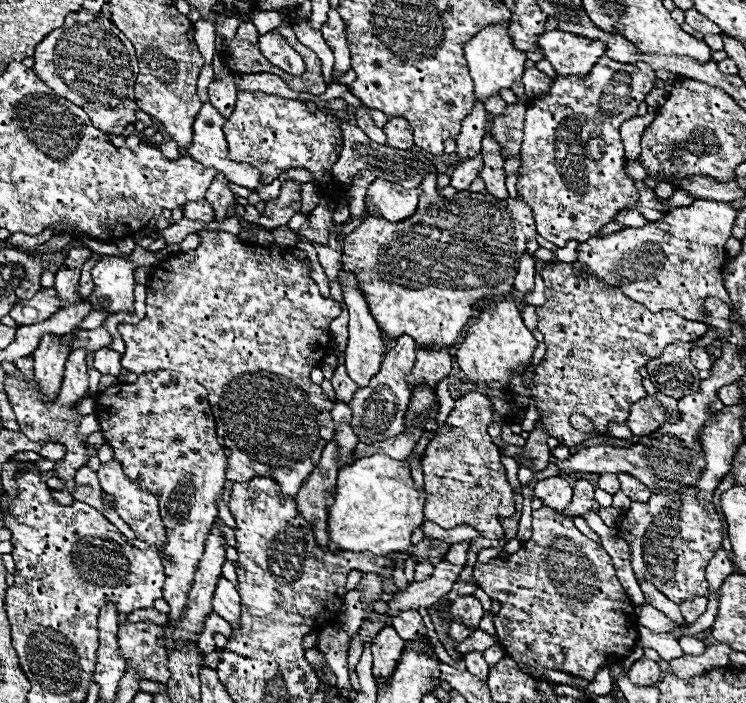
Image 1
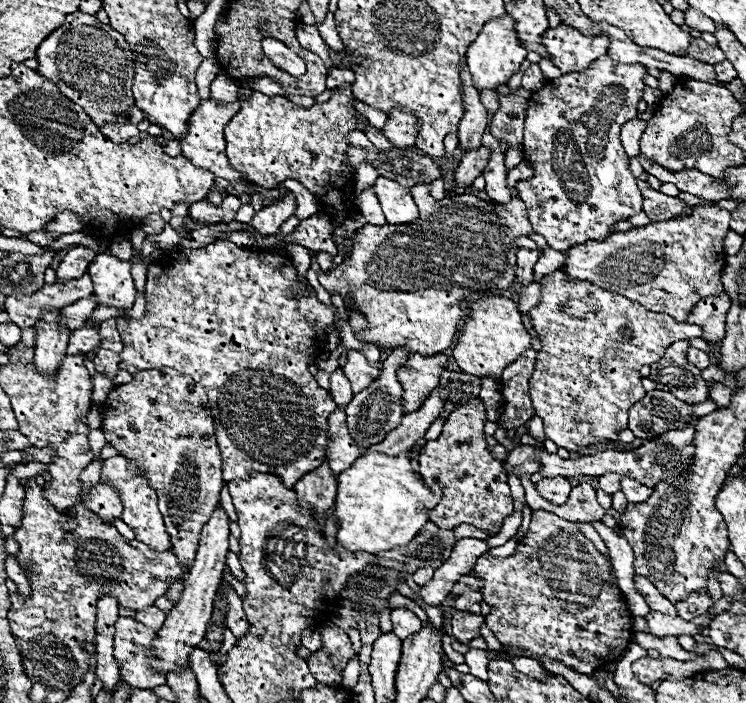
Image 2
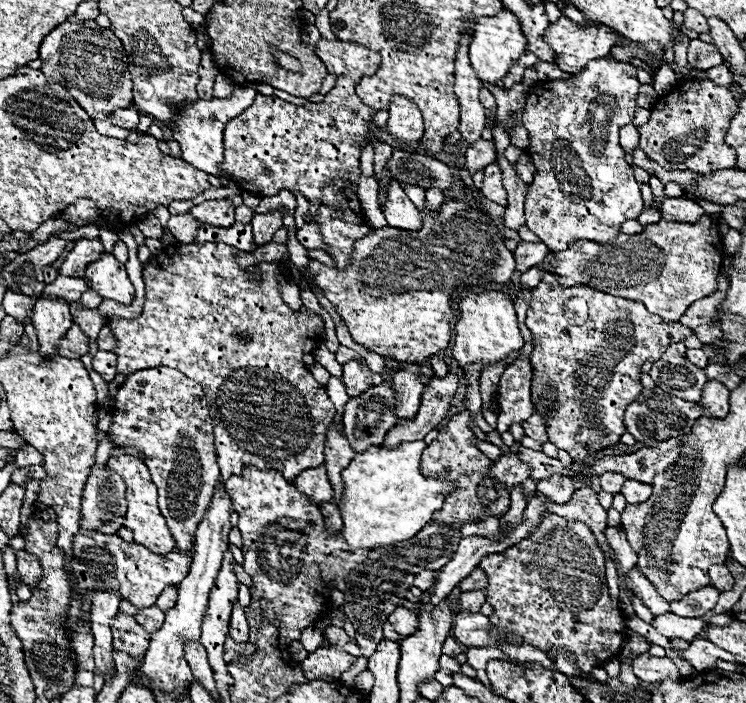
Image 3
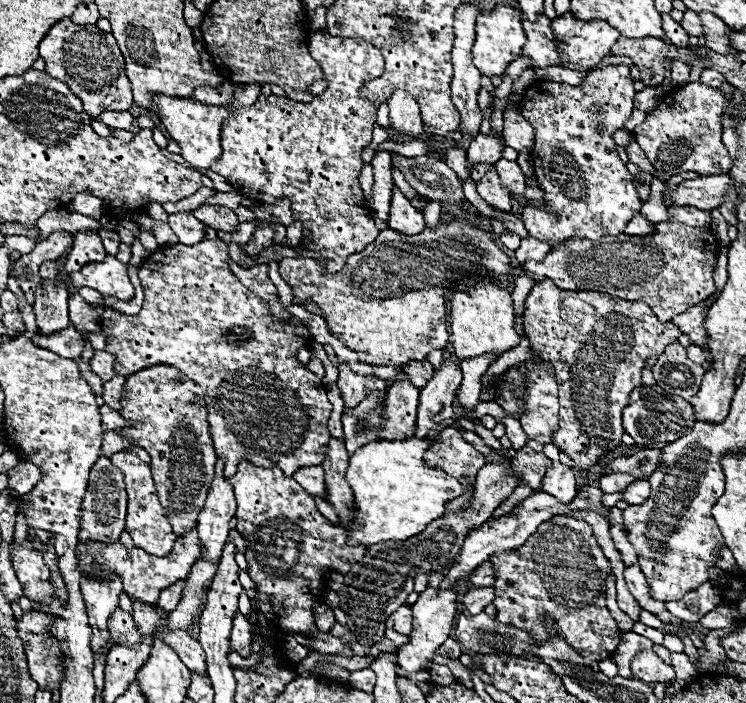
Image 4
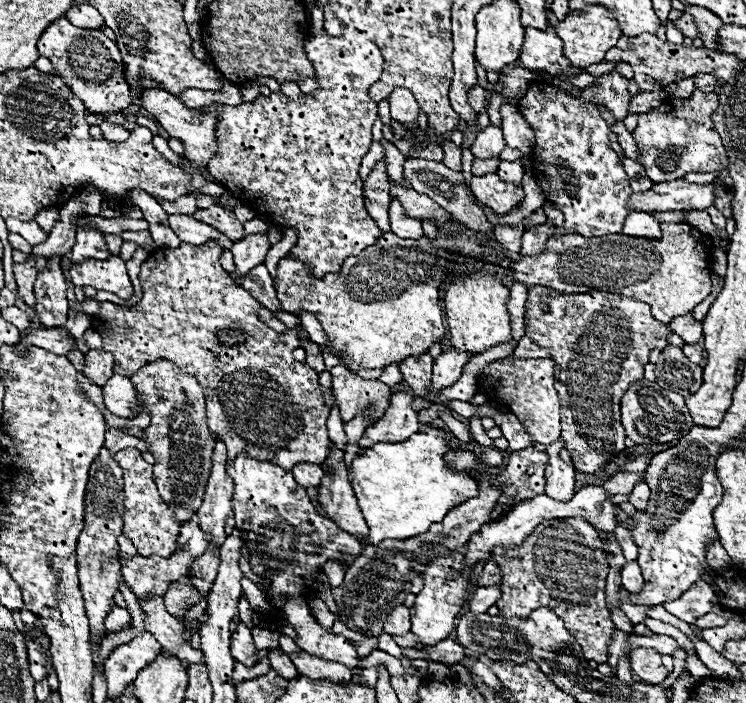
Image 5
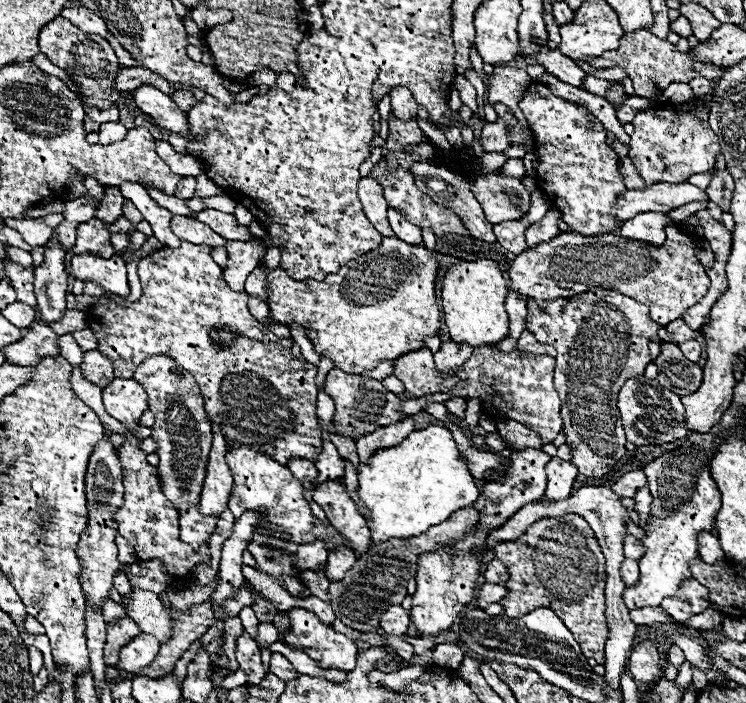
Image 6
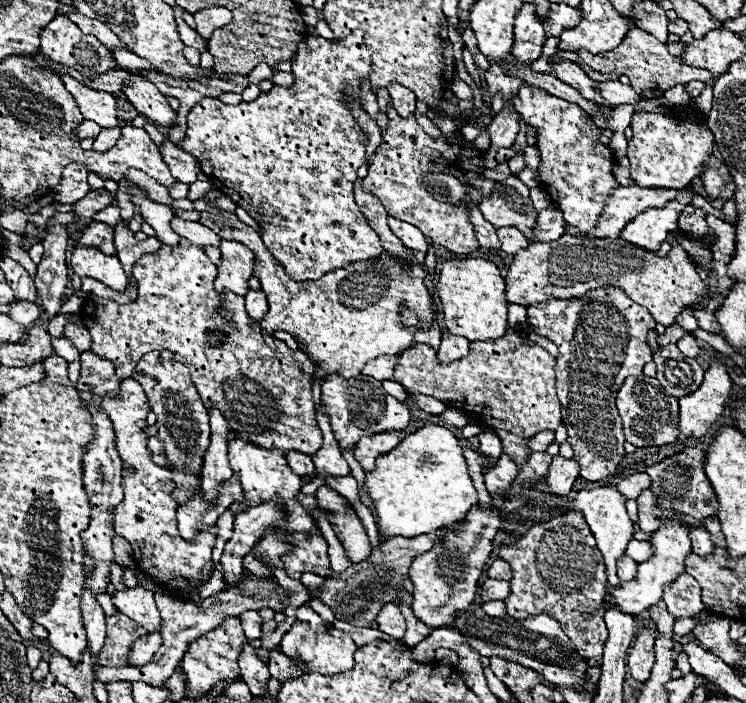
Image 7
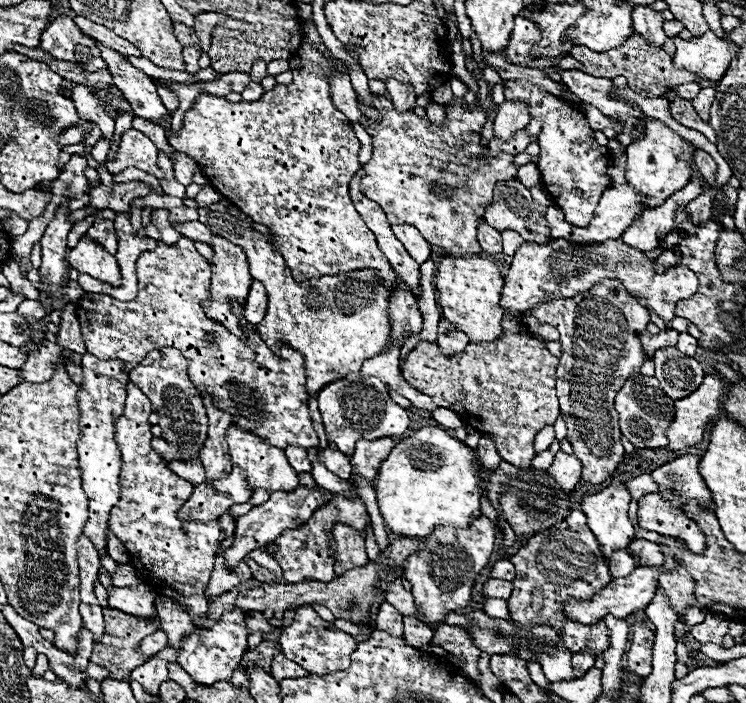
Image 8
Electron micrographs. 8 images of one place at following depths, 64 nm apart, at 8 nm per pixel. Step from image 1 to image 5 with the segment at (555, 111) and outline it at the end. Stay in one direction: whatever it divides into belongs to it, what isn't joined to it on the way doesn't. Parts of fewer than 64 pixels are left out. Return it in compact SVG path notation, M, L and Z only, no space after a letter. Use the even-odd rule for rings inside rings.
M604 74L598 80L600 80L600 84L596 84L594 88L582 90L580 98L566 96L556 86L550 86L550 84L544 84L544 82L534 82L528 88L526 96L518 104L522 116L528 120L528 124L532 126L532 130L536 134L536 146L534 146L534 152L532 152L534 176L536 176L538 184L542 186L546 200L552 202L564 214L564 226L556 228L554 236L580 234L580 236L592 238L592 236L620 234L622 226L624 226L624 220L628 216L626 200L630 198L630 192L632 192L630 186L628 186L628 176L622 168L620 156L610 148L610 140L608 140L610 128L608 128L608 124L602 120L598 106L588 102L588 98L594 98L600 106L606 106L616 116L616 120L624 120L626 114L628 114L628 102L630 102L628 80L620 74Z

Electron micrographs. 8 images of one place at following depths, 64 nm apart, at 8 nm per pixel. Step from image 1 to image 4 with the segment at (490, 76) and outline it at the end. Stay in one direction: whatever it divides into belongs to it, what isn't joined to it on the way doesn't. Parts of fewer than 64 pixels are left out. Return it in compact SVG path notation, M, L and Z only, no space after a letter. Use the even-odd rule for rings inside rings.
M498 4L490 12L482 12L476 18L476 42L472 46L472 56L476 68L484 76L502 76L508 64L520 58L524 44L526 44L526 36L522 30L522 16L514 6Z

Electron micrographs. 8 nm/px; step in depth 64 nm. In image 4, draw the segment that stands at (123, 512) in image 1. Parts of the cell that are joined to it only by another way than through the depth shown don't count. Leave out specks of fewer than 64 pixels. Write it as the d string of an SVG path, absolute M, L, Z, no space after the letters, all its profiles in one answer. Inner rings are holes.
M118 452L110 456L112 464L118 466L124 472L124 482L126 482L126 492L128 492L128 516L126 516L126 532L132 536L134 544L154 556L166 556L172 552L172 546L176 542L176 534L170 528L170 522L166 518L166 510L160 506L160 500L156 496L156 486L150 476L150 464L140 460L134 452Z

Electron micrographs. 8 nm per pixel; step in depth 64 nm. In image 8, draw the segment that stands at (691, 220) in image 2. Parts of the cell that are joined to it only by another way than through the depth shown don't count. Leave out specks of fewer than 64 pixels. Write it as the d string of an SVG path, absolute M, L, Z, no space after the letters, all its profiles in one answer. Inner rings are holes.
M554 240L550 246L524 242L516 250L504 278L506 282L500 296L500 304L504 304L500 338L494 342L472 342L456 356L444 356L438 344L416 344L406 356L402 376L410 386L430 396L434 404L456 412L464 420L480 420L482 424L474 424L474 428L496 444L500 458L516 468L528 468L536 456L534 436L544 426L554 424L560 408L554 390L558 358L526 328L522 316L550 300L584 292L606 278L616 278L630 294L646 298L648 306L664 322L676 316L674 308L678 300L690 298L698 290L698 278L688 268L674 266L664 274L656 274L654 262L622 240L610 240L610 244L600 246L578 246L570 244L570 240Z

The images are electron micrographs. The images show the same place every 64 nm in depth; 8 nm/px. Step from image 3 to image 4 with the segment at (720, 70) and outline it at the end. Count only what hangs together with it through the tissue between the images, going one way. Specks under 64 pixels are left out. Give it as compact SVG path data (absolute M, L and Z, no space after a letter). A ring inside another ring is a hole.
M704 70L704 72L700 74L700 82L706 84L706 86L710 86L710 88L720 88L726 80L724 80L724 76L722 76L720 72L716 72L716 70Z

